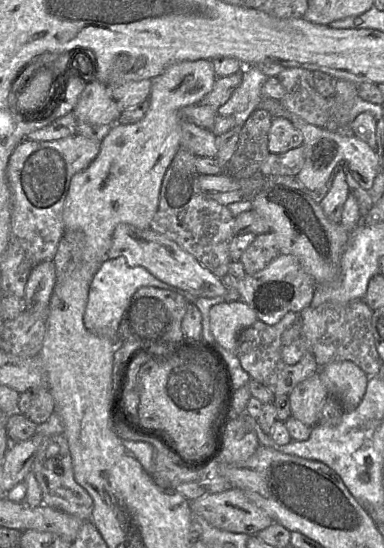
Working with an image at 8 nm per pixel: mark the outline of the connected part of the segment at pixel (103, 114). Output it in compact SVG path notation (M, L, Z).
M92 80L88 82L73 110L78 122L97 125L113 125L117 123L122 111L110 96L107 85Z

